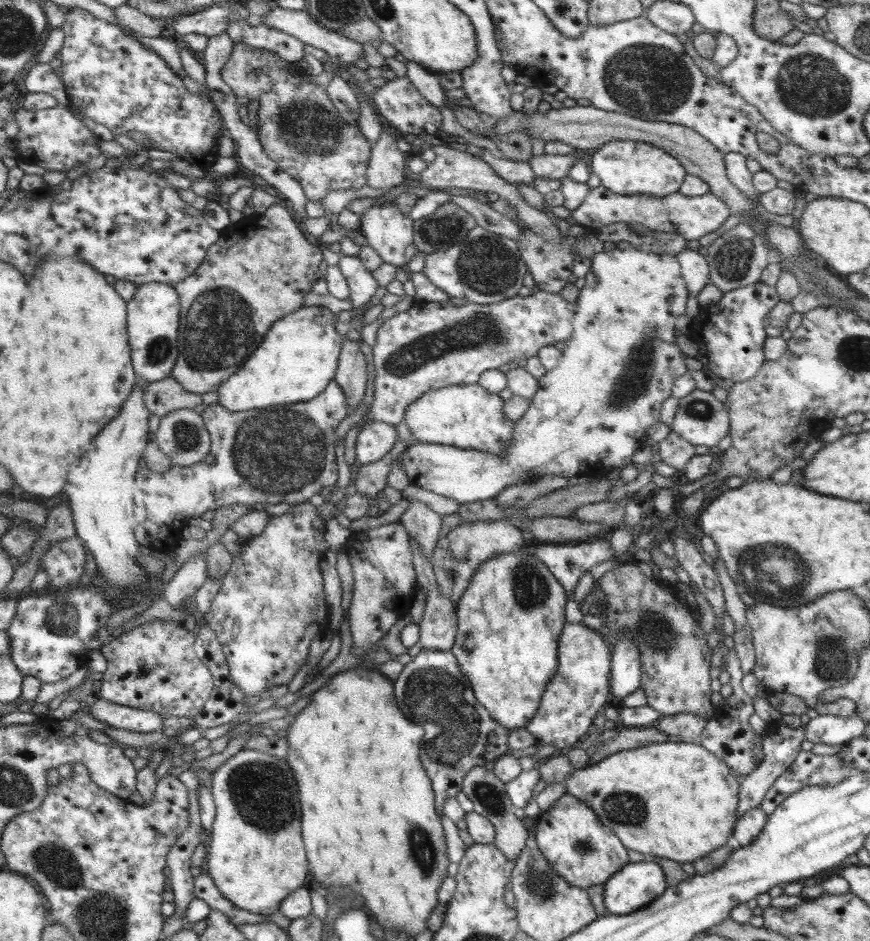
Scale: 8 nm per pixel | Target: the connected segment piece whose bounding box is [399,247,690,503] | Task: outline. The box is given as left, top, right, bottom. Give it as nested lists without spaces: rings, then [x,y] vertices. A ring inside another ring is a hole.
[[[629,248],[627,250],[618,249],[609,252],[598,252],[591,257],[591,266],[586,274],[585,284],[578,292],[576,299],[576,314],[573,316],[572,336],[566,340],[566,348],[561,352],[562,356],[556,368],[546,371],[542,378],[538,379],[538,390],[534,398],[530,400],[530,406],[526,409],[524,416],[514,423],[514,435],[510,439],[507,448],[503,451],[503,456],[493,456],[486,451],[463,450],[454,446],[440,445],[417,441],[415,446],[408,447],[400,454],[400,460],[404,470],[410,477],[410,481],[415,486],[422,488],[434,495],[444,496],[459,503],[469,503],[480,500],[493,499],[502,493],[503,489],[519,485],[526,482],[537,481],[544,476],[563,476],[569,477],[581,475],[588,477],[606,478],[612,470],[622,468],[633,463],[632,457],[636,450],[644,446],[646,431],[648,427],[656,425],[661,420],[662,403],[672,394],[672,383],[674,379],[687,373],[687,366],[684,354],[676,342],[676,328],[674,323],[680,315],[686,313],[686,302],[690,294],[684,278],[682,278],[681,268],[676,255],[670,254],[651,254]]]

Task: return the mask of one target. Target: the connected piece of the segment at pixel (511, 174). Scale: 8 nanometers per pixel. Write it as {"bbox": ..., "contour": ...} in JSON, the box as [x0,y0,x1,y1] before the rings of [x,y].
{"bbox":[476,147,536,186],"contour":[[[479,147],[476,152],[480,154],[482,160],[486,161],[486,164],[491,166],[494,172],[496,172],[496,176],[500,176],[512,184],[522,183],[528,184],[528,186],[533,186],[534,178],[536,176],[532,168],[530,168],[530,160],[526,160],[526,162],[516,162],[494,157],[494,155],[484,147]]]}

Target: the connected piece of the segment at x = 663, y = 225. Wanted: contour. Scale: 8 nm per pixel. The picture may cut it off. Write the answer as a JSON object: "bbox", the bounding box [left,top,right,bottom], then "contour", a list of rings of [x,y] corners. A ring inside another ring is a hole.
{"bbox":[570,186,728,240],"contour":[[[605,186],[590,187],[588,196],[575,210],[571,210],[570,217],[574,224],[585,227],[588,231],[616,222],[626,224],[642,224],[652,232],[674,232],[686,240],[699,240],[716,232],[728,216],[728,206],[709,192],[700,196],[686,196],[679,190],[668,195],[656,197],[645,194],[623,195],[616,194]]]}

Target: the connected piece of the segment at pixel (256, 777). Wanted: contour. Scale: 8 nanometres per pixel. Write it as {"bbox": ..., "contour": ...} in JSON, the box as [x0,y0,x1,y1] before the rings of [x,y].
{"bbox":[206,749,308,921],"contour":[[[241,749],[230,759],[226,760],[220,767],[212,772],[212,794],[215,802],[215,819],[212,823],[210,848],[206,855],[206,864],[208,864],[208,875],[214,879],[216,887],[224,897],[232,901],[232,904],[240,909],[266,915],[266,920],[270,921],[270,916],[280,908],[280,901],[284,900],[294,889],[306,886],[306,874],[308,874],[308,862],[306,862],[306,852],[302,844],[302,834],[300,834],[300,804],[298,804],[298,788],[296,788],[296,778],[292,774],[292,767],[288,765],[286,757],[278,758],[255,749]]]}

